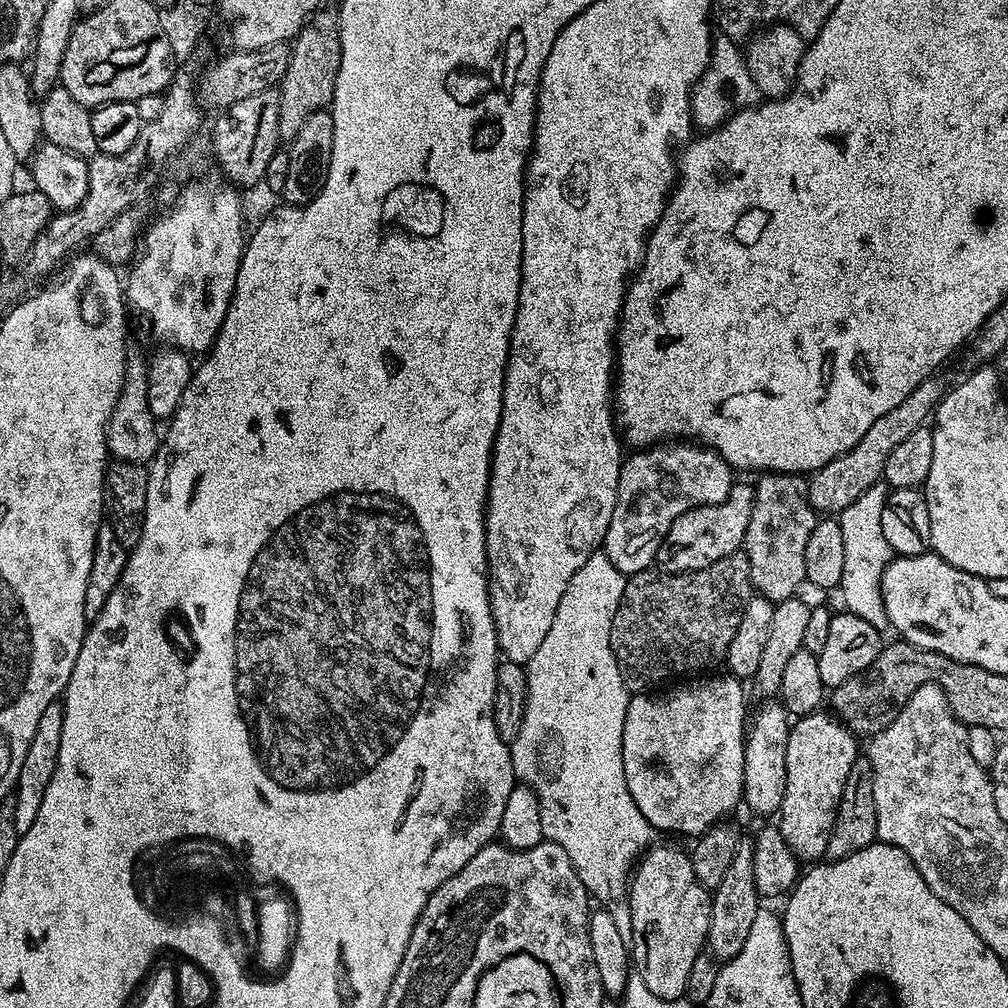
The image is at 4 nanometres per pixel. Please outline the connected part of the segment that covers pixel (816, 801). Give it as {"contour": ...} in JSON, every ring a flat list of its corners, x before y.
{"contour":[[824,710,801,716,789,727,786,794,782,797,778,813,778,827,782,838,786,838,786,844,801,862,820,862,827,857,842,790,850,775,850,766,854,766,858,759,856,743,858,740,854,733,840,723,835,715]]}

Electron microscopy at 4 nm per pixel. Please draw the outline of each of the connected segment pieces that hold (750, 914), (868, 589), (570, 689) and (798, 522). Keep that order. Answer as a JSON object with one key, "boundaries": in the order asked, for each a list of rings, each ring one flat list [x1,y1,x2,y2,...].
{"boundaries":[[[741,839,734,859,711,897,712,909,706,948,721,962,732,960,742,954,742,946,746,946,746,938,750,938,750,929,754,927,754,918,758,918,762,907,762,897,754,880,754,846,751,839]],[[884,483,875,484,862,498,858,498,856,508,846,506,848,516,839,513,838,521,841,528,848,528,848,532,842,532,845,539,845,562,838,594,844,599,843,607,847,611,858,614,870,626,884,630,889,627,886,606,882,598,882,574,886,566,894,558,890,542,882,535,882,516,872,516,876,508,882,508,888,497,889,488]],[[603,550,590,554,590,558,586,558,586,562,582,562,578,574,574,574,574,578,570,578,570,586,566,586,566,594,562,594,562,598,558,602,558,610,554,614,554,626,550,626,550,631,546,633,542,646,538,646,538,651,534,654,534,658,526,661,526,671,528,674,526,706,524,707,518,734,510,741,510,751,512,754,512,769,517,781,528,785,529,788,536,791,538,806,542,814,542,834,544,835,544,840,549,840,558,846,562,846,562,850,566,850,566,854,570,854,570,862,574,866,574,870,578,874,582,886,588,891,589,897,595,903,597,900,600,903,597,905,603,911,608,912,610,918,614,918,619,932,622,933,622,942,631,945,632,923,630,922,630,910,627,907,630,877,634,871,634,865,639,861,641,855,653,847,654,841,657,839,655,836,658,836,658,832,650,822,646,822,646,818,642,814,642,810,638,810,634,798,630,798,630,786,626,786,626,770,622,762,622,734,624,733,624,723,626,722,626,710,628,709,630,693,628,687,624,684,618,662,612,653,612,647,610,646,610,626,614,622,614,614,618,610,618,602,622,602,622,590,624,589,625,579,624,573,618,570,618,566,614,566,614,562,610,562,610,558]],[[765,472,755,481,754,510,750,514,750,526,746,526,746,538,742,549,750,562,750,578,753,589,773,604,793,599,798,590,798,582,806,576,806,544,814,530,818,513,808,501,808,481,794,472]]]}

